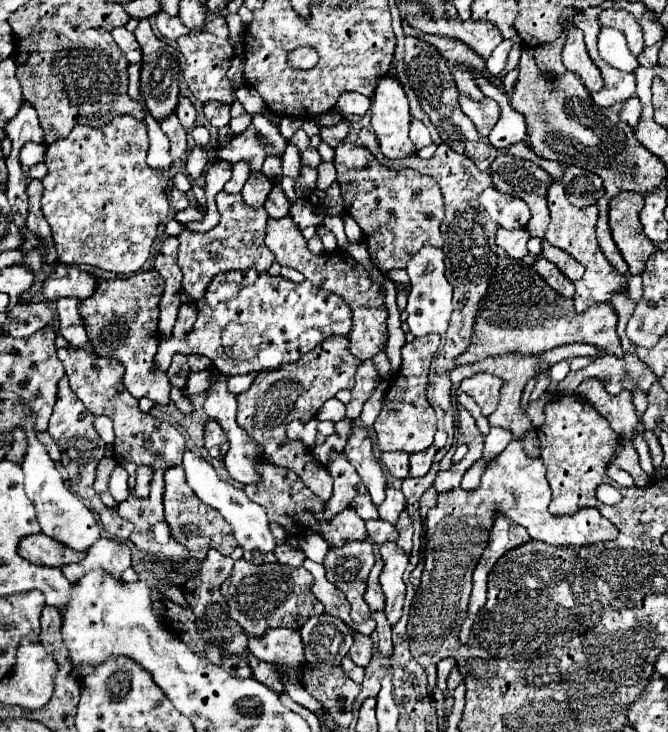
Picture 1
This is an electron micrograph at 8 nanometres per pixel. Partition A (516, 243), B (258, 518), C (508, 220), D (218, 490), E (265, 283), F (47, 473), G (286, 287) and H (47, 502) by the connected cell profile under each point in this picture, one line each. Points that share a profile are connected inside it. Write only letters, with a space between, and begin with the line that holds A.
A
B D
C
E G
F H

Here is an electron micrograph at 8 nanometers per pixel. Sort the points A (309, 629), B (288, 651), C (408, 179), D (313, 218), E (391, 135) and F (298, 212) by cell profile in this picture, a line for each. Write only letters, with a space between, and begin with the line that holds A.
A
B
C
D F
E

